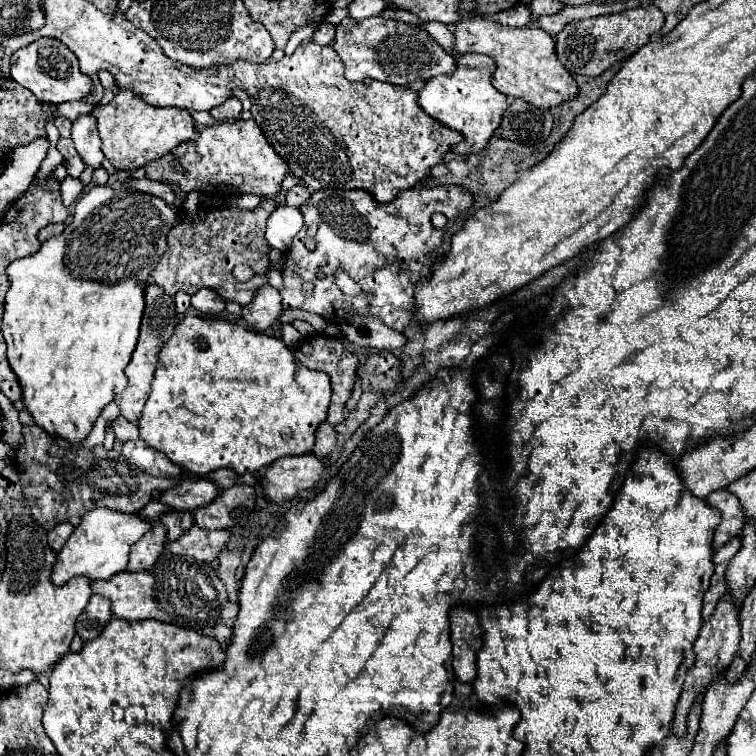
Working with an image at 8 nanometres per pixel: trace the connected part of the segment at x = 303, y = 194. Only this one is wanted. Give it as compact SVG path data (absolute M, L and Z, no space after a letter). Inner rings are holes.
M294 185L290 191L286 191L286 205L290 207L300 207L308 199L308 189L304 185Z

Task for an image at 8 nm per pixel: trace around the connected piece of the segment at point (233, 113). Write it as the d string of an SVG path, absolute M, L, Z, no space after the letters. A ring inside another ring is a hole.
M232 97L232 99L228 99L226 103L222 103L222 105L214 107L214 109L210 111L210 115L212 115L216 121L224 121L224 119L238 117L238 115L240 115L240 111L242 111L242 103L240 103L240 99Z

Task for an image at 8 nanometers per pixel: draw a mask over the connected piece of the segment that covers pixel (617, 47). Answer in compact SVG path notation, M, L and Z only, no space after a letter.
M646 5L632 11L622 11L614 15L602 15L602 17L570 23L558 35L556 41L558 59L574 75L598 77L614 63L626 61L630 55L634 55L636 49L646 45L650 37L662 29L662 25L664 25L664 13L656 5Z

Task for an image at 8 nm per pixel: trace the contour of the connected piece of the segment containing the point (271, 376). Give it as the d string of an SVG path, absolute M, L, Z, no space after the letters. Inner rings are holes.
M188 313L160 351L152 391L138 417L138 429L152 449L162 451L182 471L206 475L208 471L228 467L238 475L256 473L280 457L312 451L316 429L328 413L330 395L328 375L304 367L282 339L218 317L200 319L200 315Z

